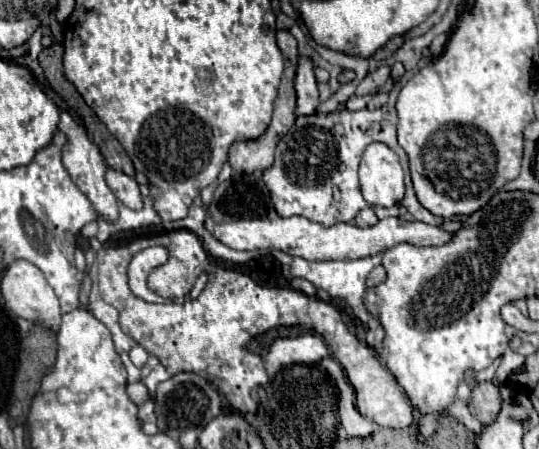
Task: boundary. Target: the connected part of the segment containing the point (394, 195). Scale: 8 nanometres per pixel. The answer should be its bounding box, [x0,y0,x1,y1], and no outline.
[359,143,405,207]

